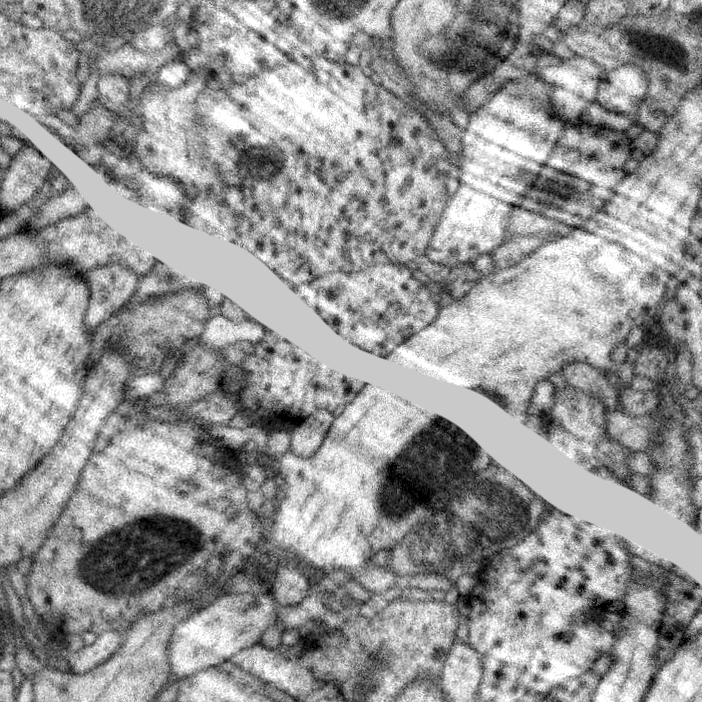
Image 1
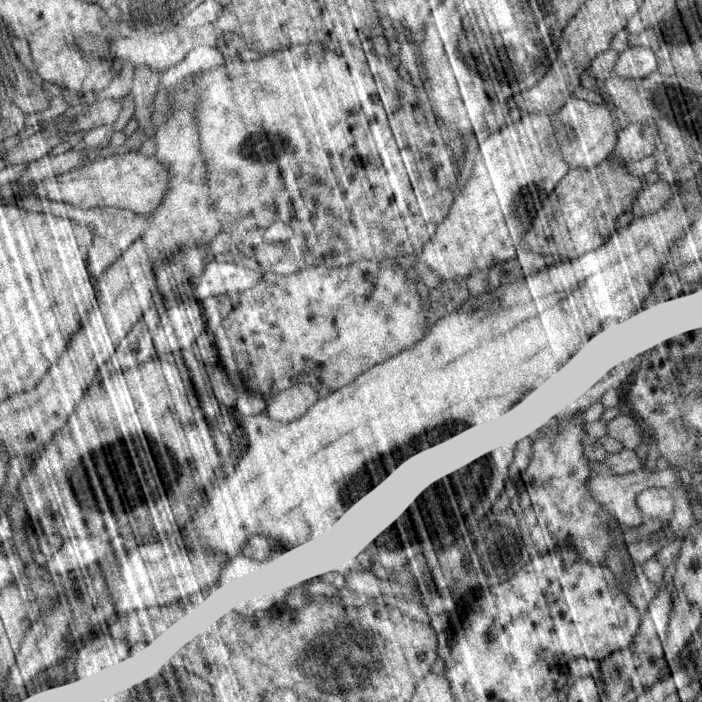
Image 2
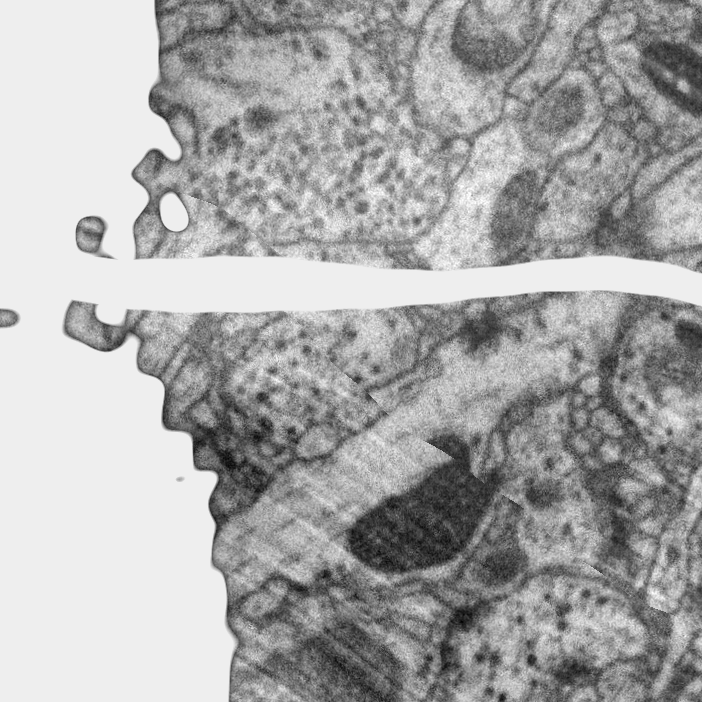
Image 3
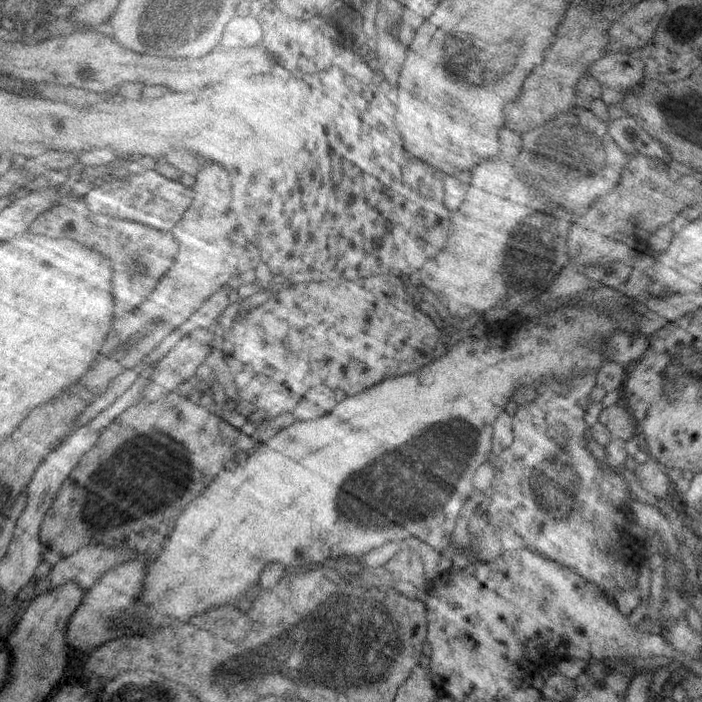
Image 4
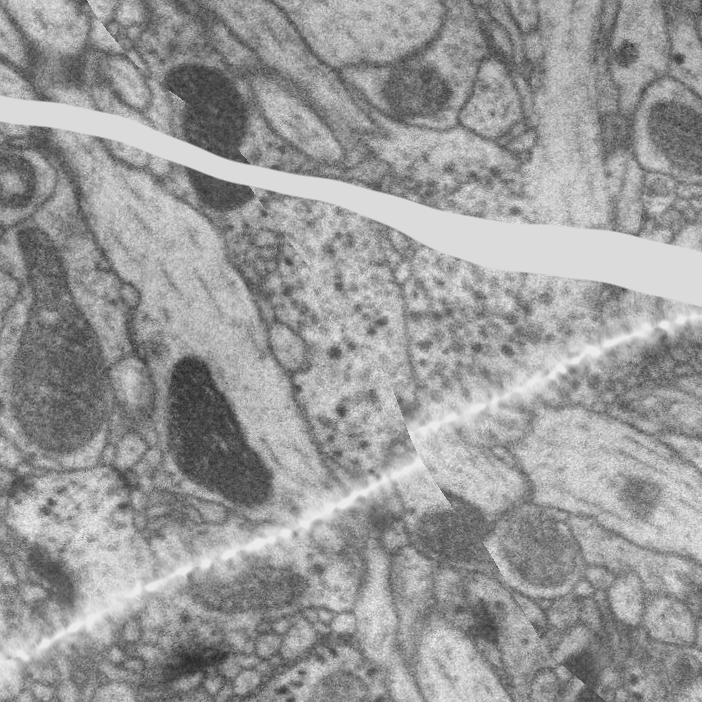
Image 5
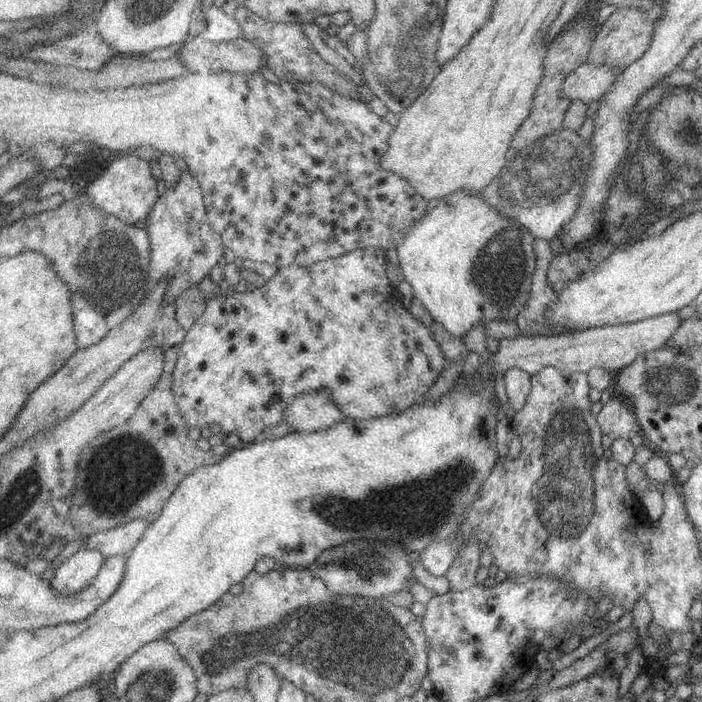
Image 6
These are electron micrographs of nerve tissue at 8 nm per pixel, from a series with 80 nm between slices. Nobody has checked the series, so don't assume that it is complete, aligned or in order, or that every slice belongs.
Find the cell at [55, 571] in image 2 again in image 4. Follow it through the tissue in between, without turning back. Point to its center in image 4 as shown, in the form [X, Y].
[87, 565]

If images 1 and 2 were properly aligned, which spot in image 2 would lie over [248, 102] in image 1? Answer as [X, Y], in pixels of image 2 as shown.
[262, 82]

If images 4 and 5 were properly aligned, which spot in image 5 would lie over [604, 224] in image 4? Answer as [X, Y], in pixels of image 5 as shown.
[496, 602]

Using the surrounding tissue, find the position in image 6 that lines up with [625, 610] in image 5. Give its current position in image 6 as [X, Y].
[617, 75]

